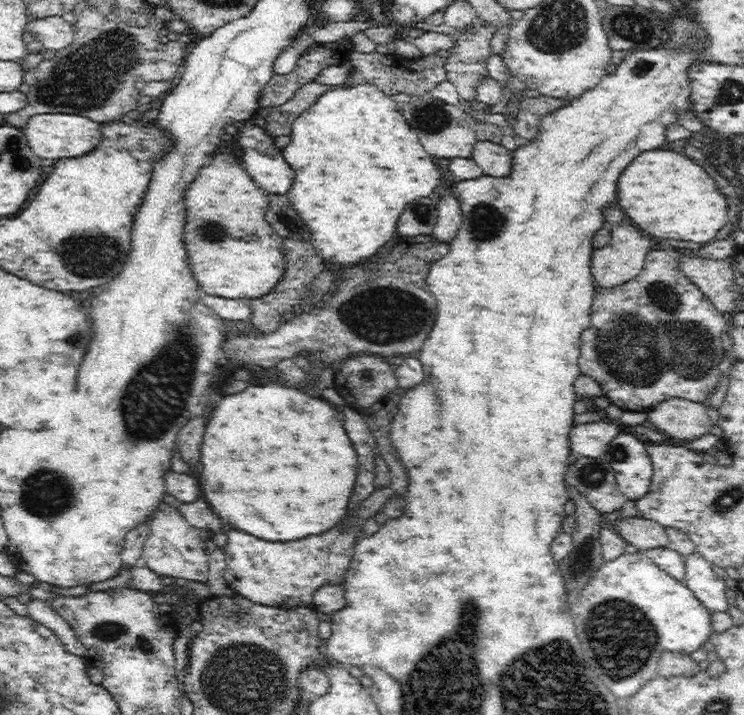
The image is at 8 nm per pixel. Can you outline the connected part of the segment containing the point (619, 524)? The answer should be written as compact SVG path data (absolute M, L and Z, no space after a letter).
M638 515L626 518L621 516L608 525L612 526L627 544L632 544L638 551L667 547L670 544L667 527Z

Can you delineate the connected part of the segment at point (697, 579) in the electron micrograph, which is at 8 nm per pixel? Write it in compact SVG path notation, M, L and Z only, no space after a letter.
M697 551L685 559L685 575L687 587L696 595L698 601L711 612L727 612L724 580L712 569L708 562Z

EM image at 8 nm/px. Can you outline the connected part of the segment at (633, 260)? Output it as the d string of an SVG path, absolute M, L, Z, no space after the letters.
M628 220L612 224L609 243L602 248L594 249L591 256L590 268L593 282L596 286L600 285L608 288L636 278L644 266L648 252L650 252L650 242Z

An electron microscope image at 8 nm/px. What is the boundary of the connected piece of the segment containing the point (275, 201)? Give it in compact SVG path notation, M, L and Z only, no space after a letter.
M268 194L270 196L270 210L268 210L268 224L283 239L309 240L311 237L308 225L302 220L302 216L292 206L287 194Z

